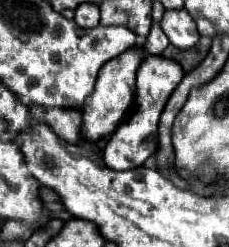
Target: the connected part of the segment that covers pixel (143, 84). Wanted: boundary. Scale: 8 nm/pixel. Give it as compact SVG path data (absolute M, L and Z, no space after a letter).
M148 55L138 73L136 73L136 95L134 105L128 113L128 117L118 125L118 129L110 135L106 149L104 149L104 165L114 171L128 171L144 165L144 161L156 153L158 149L158 121L162 115L162 109L176 89L178 81L184 77L184 71L178 61L166 59L166 57L154 57Z

